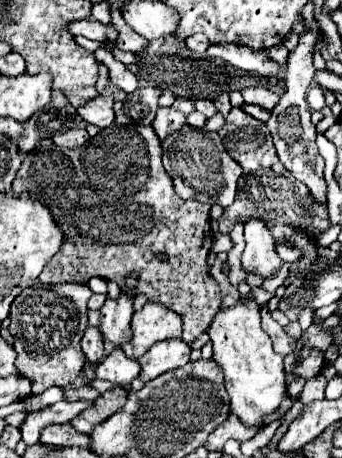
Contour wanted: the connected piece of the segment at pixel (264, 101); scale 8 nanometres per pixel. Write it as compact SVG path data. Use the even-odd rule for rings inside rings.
M248 86L242 90L242 96L244 96L244 102L258 104L266 110L272 110L278 104L278 94L264 88L264 86Z

